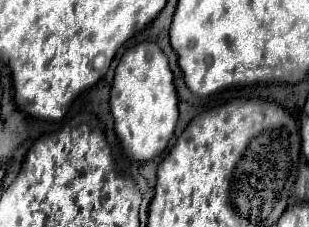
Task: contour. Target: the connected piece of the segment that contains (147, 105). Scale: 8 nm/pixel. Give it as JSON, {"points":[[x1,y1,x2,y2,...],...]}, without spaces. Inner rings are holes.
{"points":[[143,41,125,51,121,57,111,87,111,115,115,133,123,151,131,161,147,163,165,151,177,125,177,93,173,85,173,73,169,69,165,53,159,45]]}

